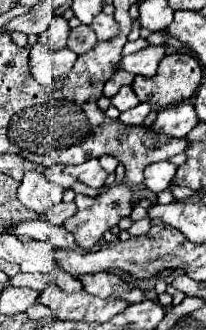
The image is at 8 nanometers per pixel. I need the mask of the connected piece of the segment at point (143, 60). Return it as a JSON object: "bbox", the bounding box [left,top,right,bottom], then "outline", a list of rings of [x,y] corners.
{"bbox":[121,46,165,76],"outline":[[[147,46],[135,54],[123,56],[121,70],[129,72],[129,74],[139,74],[139,76],[153,76],[157,72],[157,66],[163,56],[165,56],[163,46]]]}

